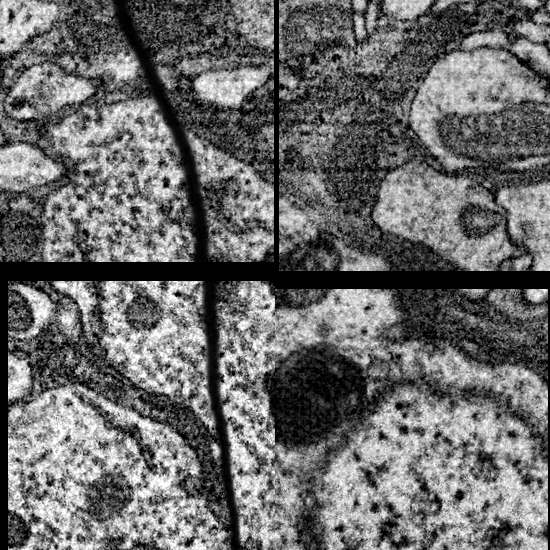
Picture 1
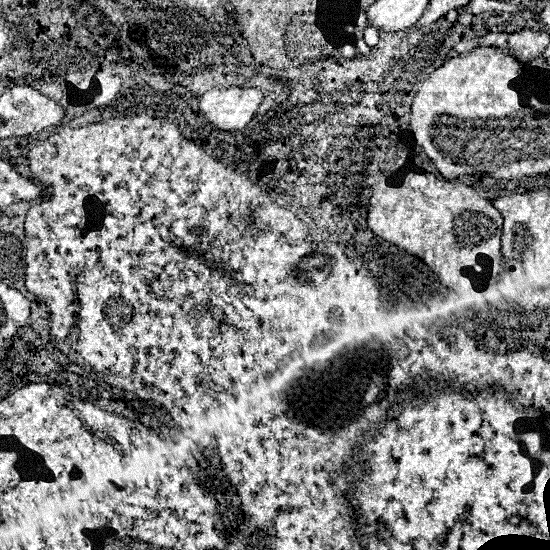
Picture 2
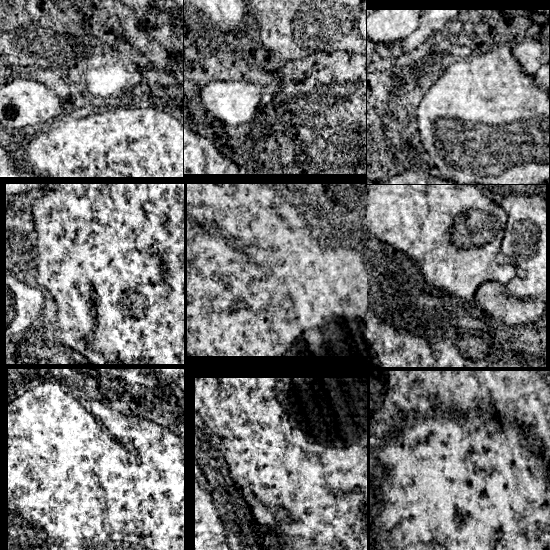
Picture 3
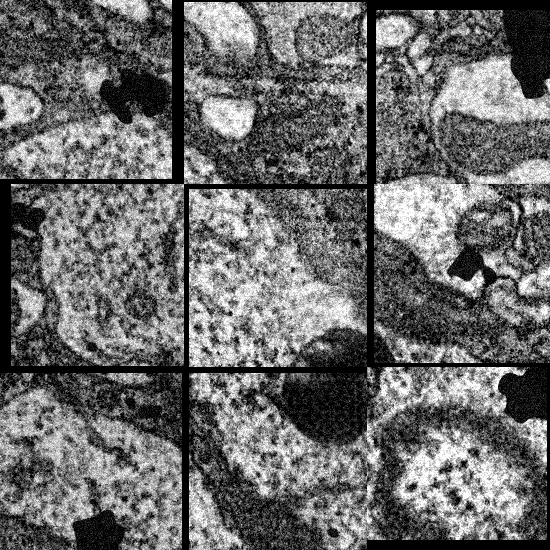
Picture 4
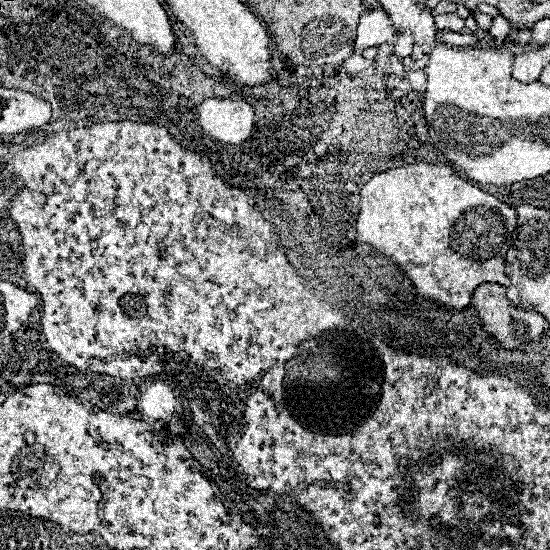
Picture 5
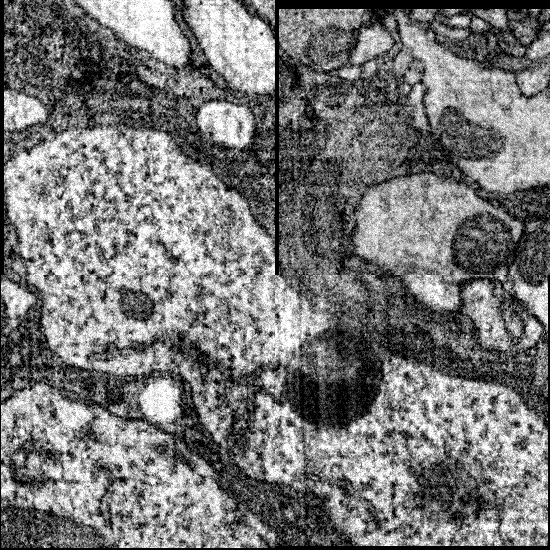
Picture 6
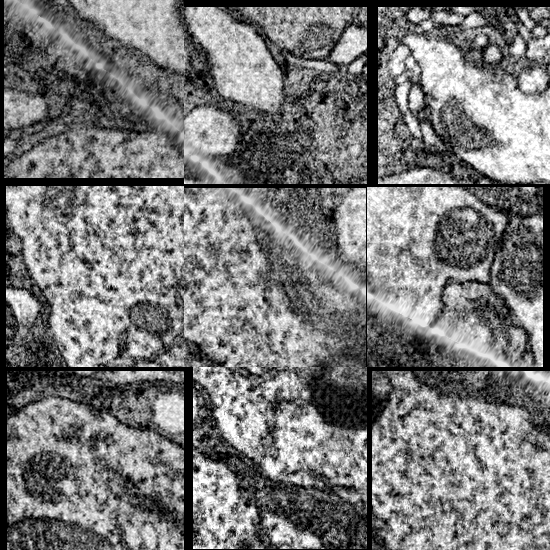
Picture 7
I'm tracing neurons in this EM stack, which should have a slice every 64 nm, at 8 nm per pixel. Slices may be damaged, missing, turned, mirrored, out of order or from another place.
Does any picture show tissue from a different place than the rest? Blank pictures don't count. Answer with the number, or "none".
none

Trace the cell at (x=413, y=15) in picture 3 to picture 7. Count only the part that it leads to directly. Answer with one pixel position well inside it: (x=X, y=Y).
(x=356, y=42)

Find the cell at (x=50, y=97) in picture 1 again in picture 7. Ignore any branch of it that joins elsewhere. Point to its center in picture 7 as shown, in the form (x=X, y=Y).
(x=12, y=109)

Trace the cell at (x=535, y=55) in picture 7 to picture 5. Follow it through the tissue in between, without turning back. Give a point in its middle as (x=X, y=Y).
(x=543, y=32)

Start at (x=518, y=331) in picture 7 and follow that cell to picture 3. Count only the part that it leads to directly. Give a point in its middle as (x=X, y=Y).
(x=493, y=298)

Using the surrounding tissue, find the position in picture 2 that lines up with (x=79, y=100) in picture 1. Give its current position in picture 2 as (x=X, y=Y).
(x=59, y=120)

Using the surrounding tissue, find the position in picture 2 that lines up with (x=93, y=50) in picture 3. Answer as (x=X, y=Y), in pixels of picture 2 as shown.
(x=87, y=60)

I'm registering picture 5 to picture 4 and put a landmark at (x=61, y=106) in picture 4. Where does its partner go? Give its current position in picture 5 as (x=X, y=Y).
(x=73, y=111)

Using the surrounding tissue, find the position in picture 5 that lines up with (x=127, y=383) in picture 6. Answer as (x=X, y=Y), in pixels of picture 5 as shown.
(x=126, y=386)

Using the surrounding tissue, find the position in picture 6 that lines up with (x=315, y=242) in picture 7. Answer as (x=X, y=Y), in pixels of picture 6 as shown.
(x=328, y=248)

